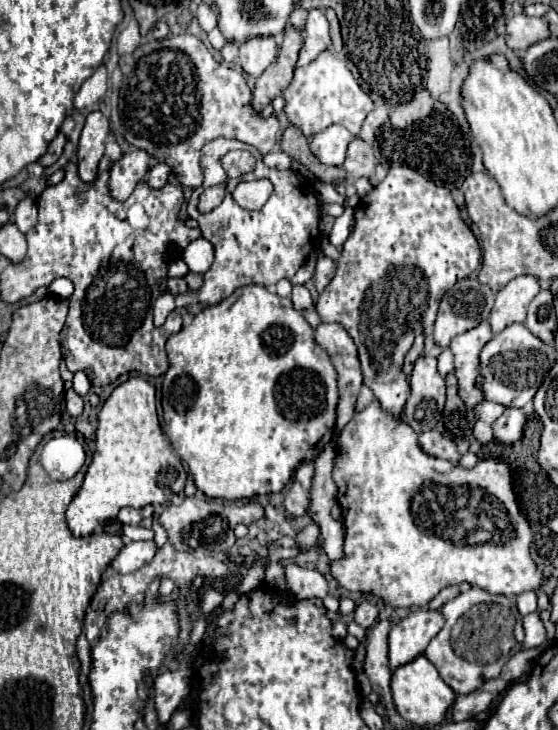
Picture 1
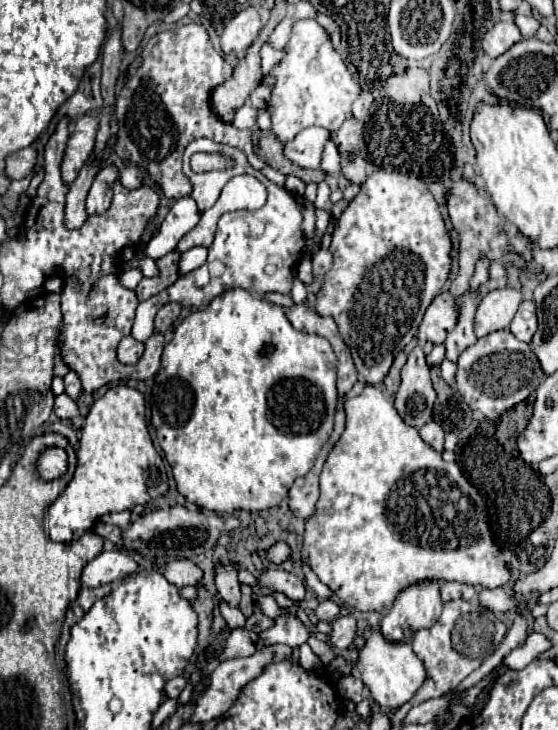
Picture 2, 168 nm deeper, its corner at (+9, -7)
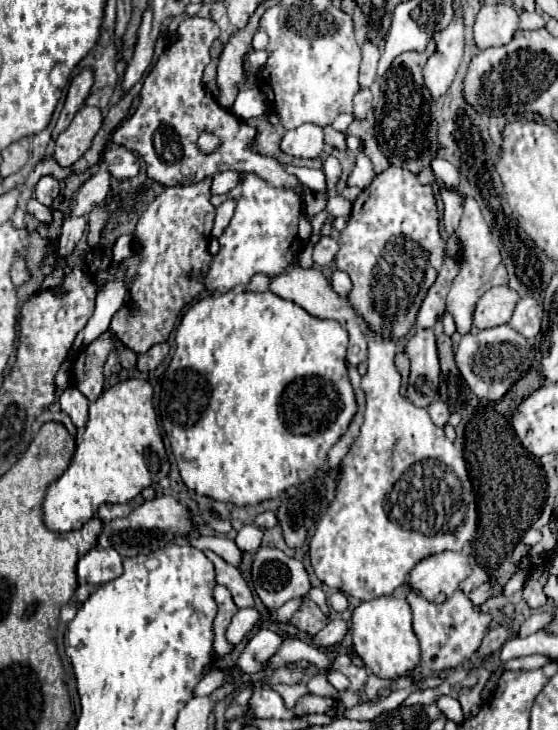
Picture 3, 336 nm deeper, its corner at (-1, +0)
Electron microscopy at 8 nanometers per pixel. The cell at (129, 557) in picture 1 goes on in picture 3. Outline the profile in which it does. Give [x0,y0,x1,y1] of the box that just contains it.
[77,548,121,586]

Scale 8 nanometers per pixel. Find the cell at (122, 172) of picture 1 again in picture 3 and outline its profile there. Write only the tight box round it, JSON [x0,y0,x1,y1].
[71,172,111,216]

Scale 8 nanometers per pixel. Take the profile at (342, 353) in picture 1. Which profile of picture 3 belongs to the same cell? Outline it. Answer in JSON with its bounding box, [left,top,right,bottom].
[269,262,367,366]

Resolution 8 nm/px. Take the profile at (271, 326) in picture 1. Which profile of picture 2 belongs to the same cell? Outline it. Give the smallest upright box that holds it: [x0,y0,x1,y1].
[151,289,337,513]

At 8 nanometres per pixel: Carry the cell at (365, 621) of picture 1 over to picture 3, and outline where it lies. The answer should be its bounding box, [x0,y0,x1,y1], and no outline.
[313,618,347,648]

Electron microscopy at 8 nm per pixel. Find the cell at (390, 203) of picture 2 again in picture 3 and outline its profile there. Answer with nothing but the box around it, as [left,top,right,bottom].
[335,166,445,340]

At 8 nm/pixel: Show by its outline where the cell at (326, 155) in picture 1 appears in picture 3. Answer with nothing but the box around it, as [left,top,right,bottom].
[281,124,323,158]

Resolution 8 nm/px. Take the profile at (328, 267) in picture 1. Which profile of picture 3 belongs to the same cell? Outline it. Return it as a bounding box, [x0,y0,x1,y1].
[313,236,339,266]

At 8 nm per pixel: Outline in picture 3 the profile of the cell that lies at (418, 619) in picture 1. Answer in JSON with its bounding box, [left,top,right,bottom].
[407,550,469,604]

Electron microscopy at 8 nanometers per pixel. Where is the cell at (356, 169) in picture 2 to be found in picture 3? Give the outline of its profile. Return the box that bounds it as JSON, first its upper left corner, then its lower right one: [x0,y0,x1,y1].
[323,126,345,150]

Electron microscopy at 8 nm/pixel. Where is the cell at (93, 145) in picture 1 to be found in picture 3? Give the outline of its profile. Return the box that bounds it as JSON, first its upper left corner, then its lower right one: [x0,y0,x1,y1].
[53,106,103,168]

